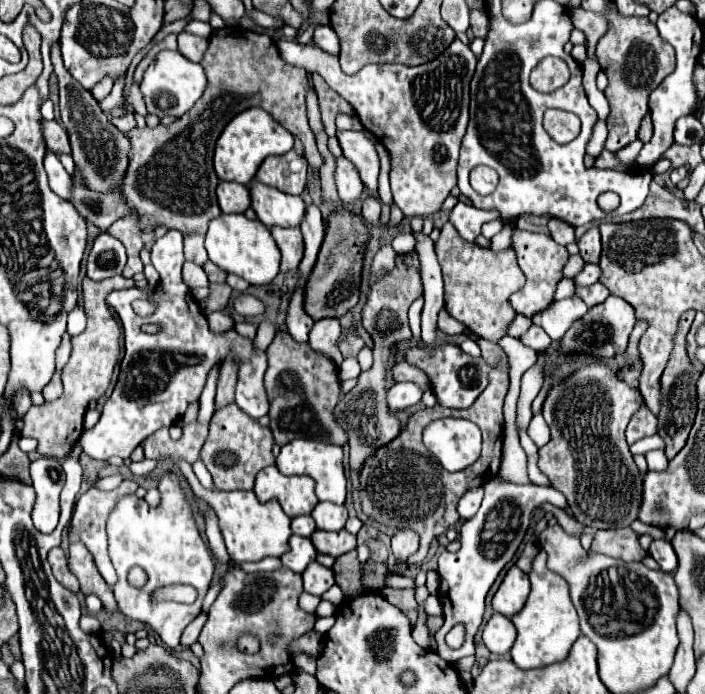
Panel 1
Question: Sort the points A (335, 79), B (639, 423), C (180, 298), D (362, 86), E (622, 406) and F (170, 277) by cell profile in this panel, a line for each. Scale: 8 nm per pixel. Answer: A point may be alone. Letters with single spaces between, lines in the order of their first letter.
A D
B
C F
E

